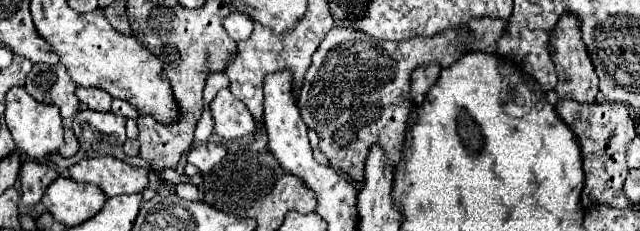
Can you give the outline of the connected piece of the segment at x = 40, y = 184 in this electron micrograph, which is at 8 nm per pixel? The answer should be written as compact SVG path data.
M23 160L19 180L21 180L21 202L25 206L35 206L45 188L57 178L57 170L45 162L37 160Z

